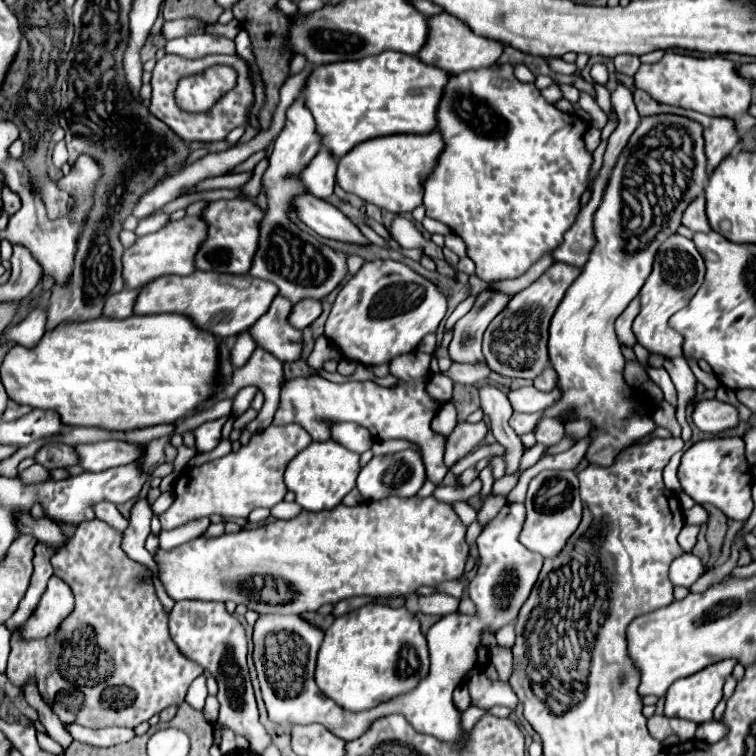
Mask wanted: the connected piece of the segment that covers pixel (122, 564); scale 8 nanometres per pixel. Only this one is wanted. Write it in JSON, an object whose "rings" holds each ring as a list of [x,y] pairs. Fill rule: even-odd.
{"rings":[[[100,519],[82,521],[70,543],[52,557],[52,565],[54,575],[67,583],[74,593],[74,611],[64,619],[64,629],[58,629],[46,639],[16,643],[16,635],[12,635],[12,651],[6,669],[8,679],[14,685],[22,687],[28,679],[34,677],[40,685],[44,701],[60,717],[62,723],[78,723],[92,729],[108,725],[134,729],[162,709],[170,705],[180,705],[186,697],[188,687],[198,675],[202,675],[204,669],[196,667],[196,663],[188,663],[188,659],[184,659],[174,647],[168,635],[168,615],[160,599],[156,597],[152,583],[136,583],[136,575],[140,575],[142,565],[132,561],[122,551],[120,533]],[[84,625],[88,625],[92,633],[84,633]]]}

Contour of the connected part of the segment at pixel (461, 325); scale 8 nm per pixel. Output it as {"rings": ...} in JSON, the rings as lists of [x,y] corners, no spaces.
{"rings":[[[484,289],[478,295],[476,305],[470,313],[466,313],[456,325],[454,325],[454,337],[448,347],[450,359],[458,363],[472,363],[472,361],[484,361],[482,359],[482,333],[490,325],[490,321],[506,307],[510,301],[510,295],[496,293],[490,289]]]}

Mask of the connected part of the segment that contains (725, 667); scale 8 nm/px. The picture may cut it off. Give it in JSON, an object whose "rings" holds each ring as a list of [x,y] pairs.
{"rings":[[[724,659],[720,663],[714,663],[702,671],[698,671],[696,675],[690,675],[688,679],[680,679],[676,681],[668,693],[666,693],[666,709],[664,715],[666,717],[680,717],[680,719],[688,719],[694,723],[708,723],[714,719],[714,707],[718,705],[718,701],[722,699],[722,687],[726,677],[732,673],[736,659]]]}

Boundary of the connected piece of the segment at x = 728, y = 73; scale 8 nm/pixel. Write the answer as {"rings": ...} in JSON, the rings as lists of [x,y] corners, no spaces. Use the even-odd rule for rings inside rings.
{"rings":[[[666,51],[658,63],[640,65],[634,79],[636,87],[646,91],[654,101],[692,109],[710,117],[736,119],[736,115],[748,111],[752,97],[752,85],[746,79],[740,79],[740,75],[736,75],[736,63],[724,57],[690,57]]]}

